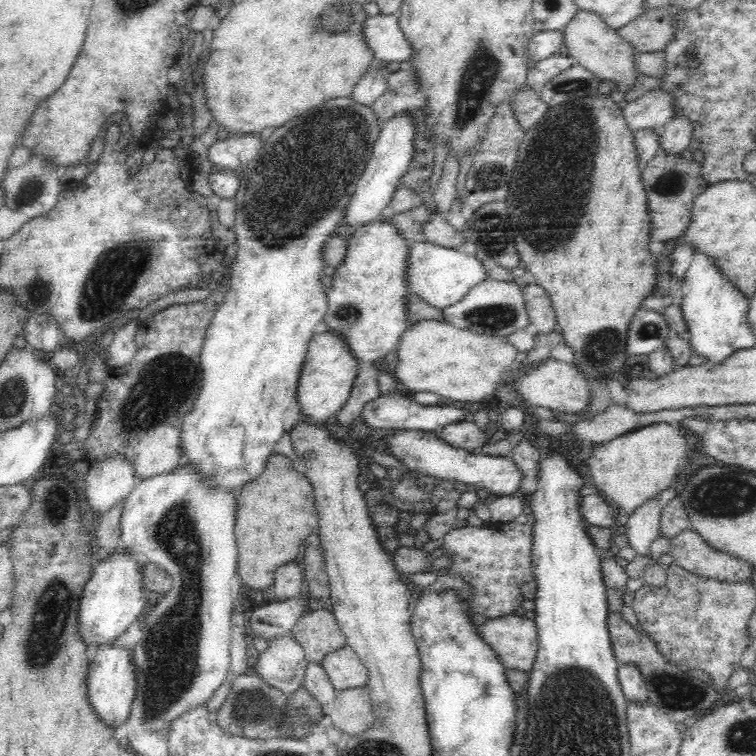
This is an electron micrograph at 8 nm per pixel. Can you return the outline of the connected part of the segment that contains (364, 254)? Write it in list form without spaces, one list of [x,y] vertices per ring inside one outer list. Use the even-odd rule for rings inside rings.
[[[382,217],[377,222],[360,226],[351,231],[342,262],[330,276],[330,285],[324,290],[328,306],[321,329],[337,334],[337,337],[343,340],[347,350],[358,362],[381,363],[388,352],[395,350],[398,337],[408,326],[403,299],[409,290],[405,273],[408,247],[409,245],[405,243],[397,230]]]

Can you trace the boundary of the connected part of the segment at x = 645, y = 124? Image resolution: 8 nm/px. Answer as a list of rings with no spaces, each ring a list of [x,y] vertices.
[[[650,90],[636,102],[630,102],[621,110],[623,119],[632,132],[659,130],[673,118],[671,96],[663,90]]]

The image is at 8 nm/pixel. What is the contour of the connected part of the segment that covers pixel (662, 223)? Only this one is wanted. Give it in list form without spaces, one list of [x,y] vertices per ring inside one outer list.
[[[658,149],[655,155],[641,169],[641,181],[646,193],[647,208],[650,212],[650,238],[652,241],[666,242],[668,238],[682,236],[690,224],[689,208],[692,199],[709,184],[700,176],[700,161],[680,159],[679,155],[666,154]]]

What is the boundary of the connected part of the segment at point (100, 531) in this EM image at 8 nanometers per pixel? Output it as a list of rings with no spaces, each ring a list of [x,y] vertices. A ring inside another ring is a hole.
[[[123,502],[114,506],[114,510],[110,508],[110,512],[106,512],[102,516],[102,520],[94,526],[94,543],[98,544],[96,549],[100,549],[106,555],[104,559],[108,559],[108,557],[112,557],[115,553],[120,553],[123,550],[121,540],[119,540],[119,514]]]

